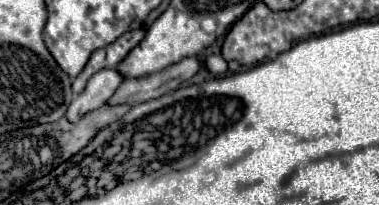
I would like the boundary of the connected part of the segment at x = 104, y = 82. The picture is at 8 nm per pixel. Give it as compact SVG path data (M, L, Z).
M101 69L101 71L97 71L89 79L85 91L73 99L73 103L69 105L65 117L71 123L75 123L77 119L81 119L81 115L87 115L89 111L99 109L115 93L115 89L119 87L121 81L123 81L123 77L115 69Z

